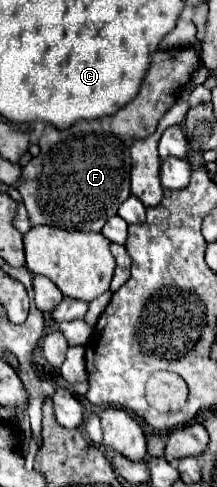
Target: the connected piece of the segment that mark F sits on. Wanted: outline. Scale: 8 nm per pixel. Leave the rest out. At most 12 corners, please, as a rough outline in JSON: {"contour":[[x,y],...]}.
{"contour":[[158,50],[114,116],[46,124],[18,192],[32,226],[100,232],[200,56]]}

